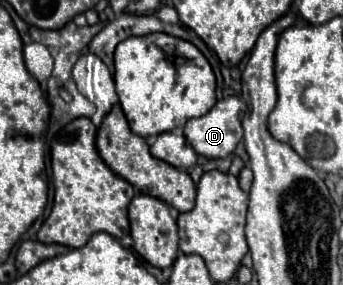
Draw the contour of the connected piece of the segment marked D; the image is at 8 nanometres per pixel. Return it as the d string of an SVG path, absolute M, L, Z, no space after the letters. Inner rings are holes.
M230 96L200 116L190 118L184 126L184 136L192 148L208 159L226 158L234 152L236 144L242 140L242 118L244 118L244 100Z

